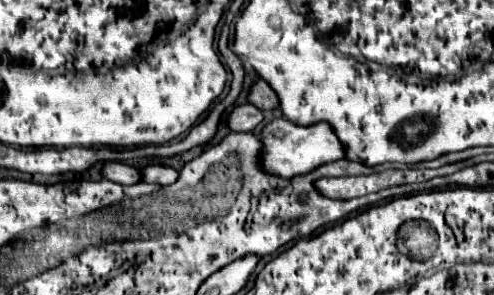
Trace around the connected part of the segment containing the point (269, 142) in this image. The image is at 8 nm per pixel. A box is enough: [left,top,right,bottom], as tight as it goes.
[259,119,345,179]

